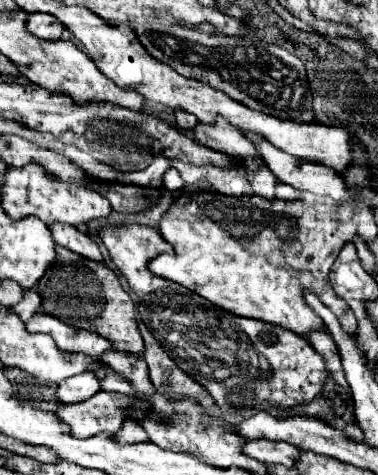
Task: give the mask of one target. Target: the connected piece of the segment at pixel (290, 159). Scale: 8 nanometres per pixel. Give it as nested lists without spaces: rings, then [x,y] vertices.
[[[247,132],[247,136],[253,140],[257,152],[263,156],[267,166],[279,176],[281,182],[291,184],[293,188],[299,188],[299,190],[309,190],[313,194],[331,196],[333,200],[349,198],[343,178],[337,174],[337,170],[285,154],[283,150],[275,148],[255,132]]]

